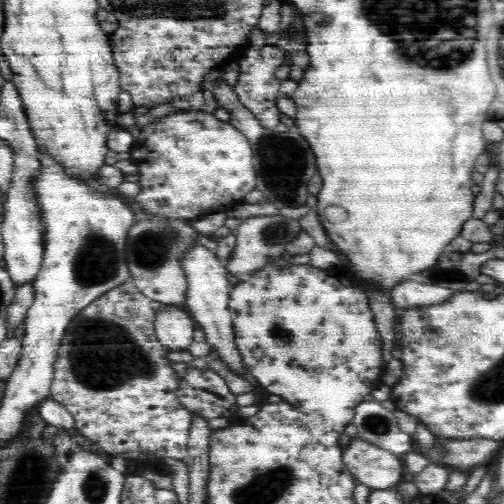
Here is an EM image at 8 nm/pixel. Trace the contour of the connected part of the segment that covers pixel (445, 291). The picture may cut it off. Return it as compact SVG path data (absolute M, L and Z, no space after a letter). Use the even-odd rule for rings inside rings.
M408 282L400 284L396 292L392 292L392 302L395 306L406 309L410 306L428 306L428 304L440 304L448 300L454 294L451 288L442 288L436 284L418 284ZM408 304L408 306L406 306Z

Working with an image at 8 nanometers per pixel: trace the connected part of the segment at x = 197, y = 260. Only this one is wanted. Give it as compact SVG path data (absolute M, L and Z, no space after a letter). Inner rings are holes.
M197 243L190 246L188 252L180 258L188 280L188 292L186 292L184 303L188 306L196 325L204 331L205 340L212 346L212 349L229 365L230 370L248 378L249 374L242 362L242 355L236 348L232 317L228 312L229 292L232 285L228 282L227 268L223 268L218 259L215 250L210 245L202 246Z

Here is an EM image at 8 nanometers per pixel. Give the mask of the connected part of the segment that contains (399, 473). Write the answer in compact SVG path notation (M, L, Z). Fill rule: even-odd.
M354 437L343 451L343 461L357 482L371 490L396 487L406 472L401 456L359 437Z

